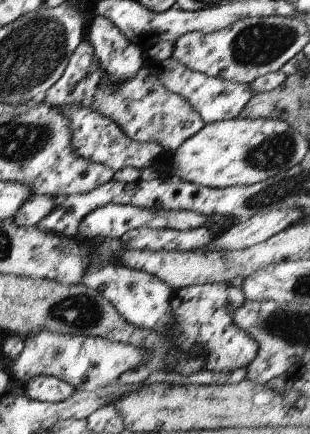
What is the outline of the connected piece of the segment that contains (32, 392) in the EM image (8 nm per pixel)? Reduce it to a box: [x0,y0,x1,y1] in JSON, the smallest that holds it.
[23,375,76,403]

